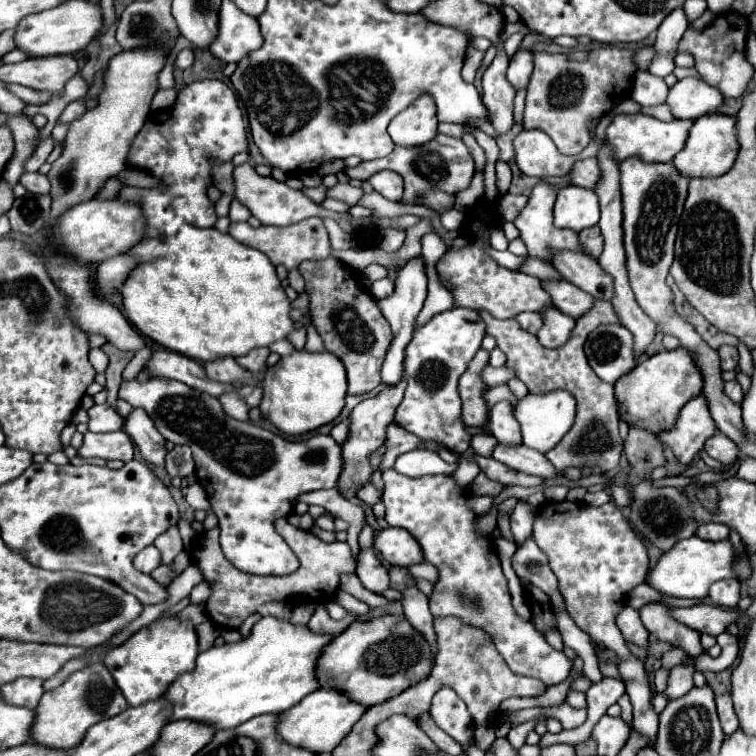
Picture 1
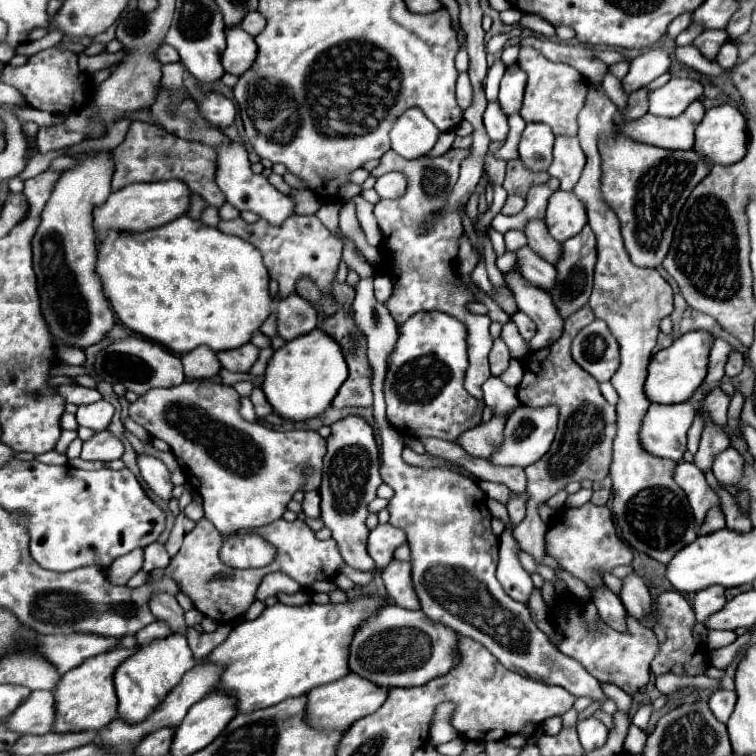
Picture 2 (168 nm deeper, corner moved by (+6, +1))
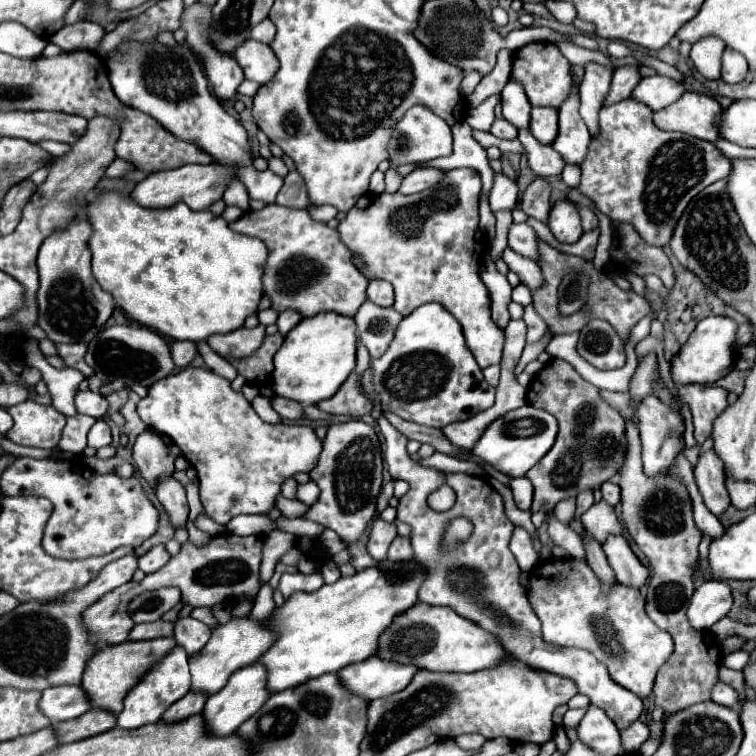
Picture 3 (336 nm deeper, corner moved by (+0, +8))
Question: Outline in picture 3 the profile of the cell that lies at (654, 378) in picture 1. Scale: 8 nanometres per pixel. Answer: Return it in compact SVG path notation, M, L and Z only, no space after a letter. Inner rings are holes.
M714 316L714 318L704 318L684 348L670 360L670 376L674 384L712 384L724 374L732 370L732 356L736 356L736 322L728 320L724 316Z

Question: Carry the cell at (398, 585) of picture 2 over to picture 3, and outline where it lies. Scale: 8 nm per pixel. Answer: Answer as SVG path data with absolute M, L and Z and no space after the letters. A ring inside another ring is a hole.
M398 536L398 538L392 542L390 550L388 550L388 560L390 560L390 562L410 562L412 558L414 558L414 554L412 554L410 540Z

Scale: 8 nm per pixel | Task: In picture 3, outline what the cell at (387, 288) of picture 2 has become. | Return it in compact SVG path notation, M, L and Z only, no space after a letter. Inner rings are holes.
M370 280L368 284L368 298L380 306L392 306L394 294L392 294L392 284L384 280Z

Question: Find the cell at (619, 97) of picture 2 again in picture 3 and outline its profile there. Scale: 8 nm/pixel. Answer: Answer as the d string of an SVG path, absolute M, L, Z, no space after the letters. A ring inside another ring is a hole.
M560 44L560 52L574 64L574 66L586 66L590 62L596 62L596 64L602 64L610 70L614 70L614 64L610 62L610 58L602 52L596 52L596 50L588 50L588 48L580 48L576 44Z

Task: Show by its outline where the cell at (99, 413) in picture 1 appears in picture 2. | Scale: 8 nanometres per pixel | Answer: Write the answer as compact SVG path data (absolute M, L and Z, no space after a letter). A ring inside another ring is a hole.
M96 401L90 405L80 405L76 411L76 419L78 425L82 427L90 427L94 431L102 431L108 427L110 419L114 415L114 407L108 401Z

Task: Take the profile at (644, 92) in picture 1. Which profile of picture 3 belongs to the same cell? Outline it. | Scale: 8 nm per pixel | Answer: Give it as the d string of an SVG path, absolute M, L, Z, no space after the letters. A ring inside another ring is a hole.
M628 98L600 110L600 136L592 140L588 160L584 160L580 166L582 176L578 190L592 198L600 212L604 212L610 220L630 222L646 244L664 248L670 242L674 226L678 224L688 202L712 182L726 178L730 168L732 162L712 142L698 140L680 132L666 134L658 130L652 122L652 110L636 98Z

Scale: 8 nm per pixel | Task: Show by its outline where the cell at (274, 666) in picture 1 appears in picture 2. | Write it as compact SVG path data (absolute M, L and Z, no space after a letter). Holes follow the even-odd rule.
M360 595L354 601L346 601L344 605L334 605L334 603L284 605L278 601L276 605L266 607L258 619L244 621L238 627L234 627L232 633L228 635L228 639L208 655L208 659L212 663L224 665L224 673L222 673L218 689L232 691L232 695L238 697L238 711L250 713L250 711L272 707L288 697L306 695L310 689L314 689L318 685L332 683L332 681L348 675L350 673L350 669L348 669L350 653L348 651L350 651L354 633L368 617L372 617L378 609L382 609L382 605L388 605L388 603L390 603L388 599L378 597L378 595L370 595L370 597Z

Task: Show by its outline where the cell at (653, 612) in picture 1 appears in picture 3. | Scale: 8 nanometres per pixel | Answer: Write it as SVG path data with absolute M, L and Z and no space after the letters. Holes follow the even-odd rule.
M610 536L602 548L608 556L610 566L616 572L618 584L624 584L628 588L638 588L638 590L646 584L650 572L632 552L624 536Z

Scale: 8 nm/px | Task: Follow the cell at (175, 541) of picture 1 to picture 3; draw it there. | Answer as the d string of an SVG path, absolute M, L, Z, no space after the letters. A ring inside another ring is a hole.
M158 544L158 546L150 548L144 556L138 558L138 568L140 568L144 574L150 574L150 572L162 568L162 564L166 564L168 560L170 560L168 550L166 550L162 544Z

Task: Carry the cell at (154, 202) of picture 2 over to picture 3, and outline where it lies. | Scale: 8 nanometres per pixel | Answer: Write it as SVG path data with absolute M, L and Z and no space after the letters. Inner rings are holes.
M186 164L176 170L166 170L166 172L156 172L144 178L142 182L136 184L132 190L130 198L142 206L142 208L152 208L152 210L162 210L162 208L172 208L180 200L186 200L186 204L192 210L206 210L212 202L220 200L226 188L226 182L234 178L234 172L230 168L224 168L222 164Z

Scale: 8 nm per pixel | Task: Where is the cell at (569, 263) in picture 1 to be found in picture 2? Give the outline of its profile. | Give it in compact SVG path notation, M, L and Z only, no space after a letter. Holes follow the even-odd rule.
M532 219L526 223L524 233L528 237L528 245L546 261L550 261L552 265L558 263L560 255L562 255L562 245L550 237L548 229L546 229L546 221L544 219Z

